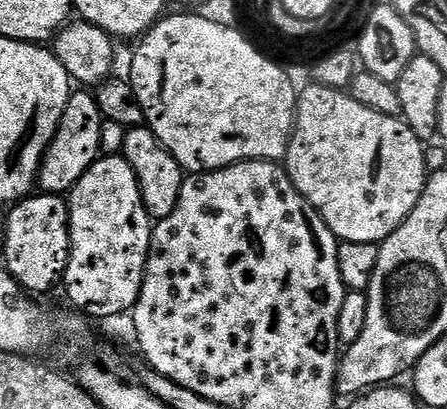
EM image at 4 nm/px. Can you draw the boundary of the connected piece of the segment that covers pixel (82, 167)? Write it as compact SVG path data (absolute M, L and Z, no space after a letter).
M81 92L85 94L70 93L69 103L61 117L57 131L55 132L49 146L45 150L45 155L41 158L41 166L37 172L37 182L40 189L46 194L55 194L58 196L68 195L73 189L74 184L83 176L83 172L87 172L87 168L91 168L91 164L96 162L101 150L101 122L103 123L103 115L101 109L97 106L97 99L92 93Z

